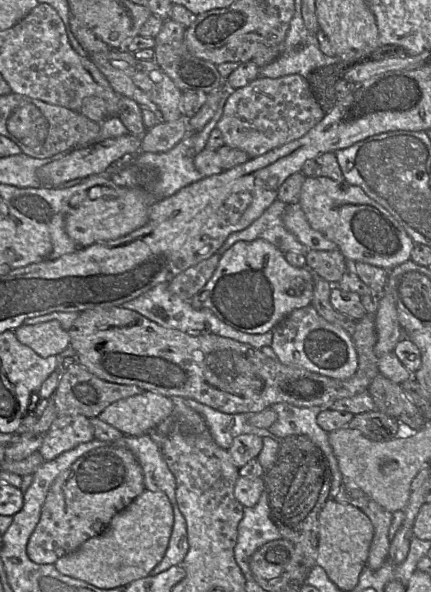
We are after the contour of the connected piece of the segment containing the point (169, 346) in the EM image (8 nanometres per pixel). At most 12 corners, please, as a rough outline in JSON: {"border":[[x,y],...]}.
{"border":[[120,306],[68,333],[100,379],[224,413],[332,404],[379,373],[375,314],[346,380]]}

